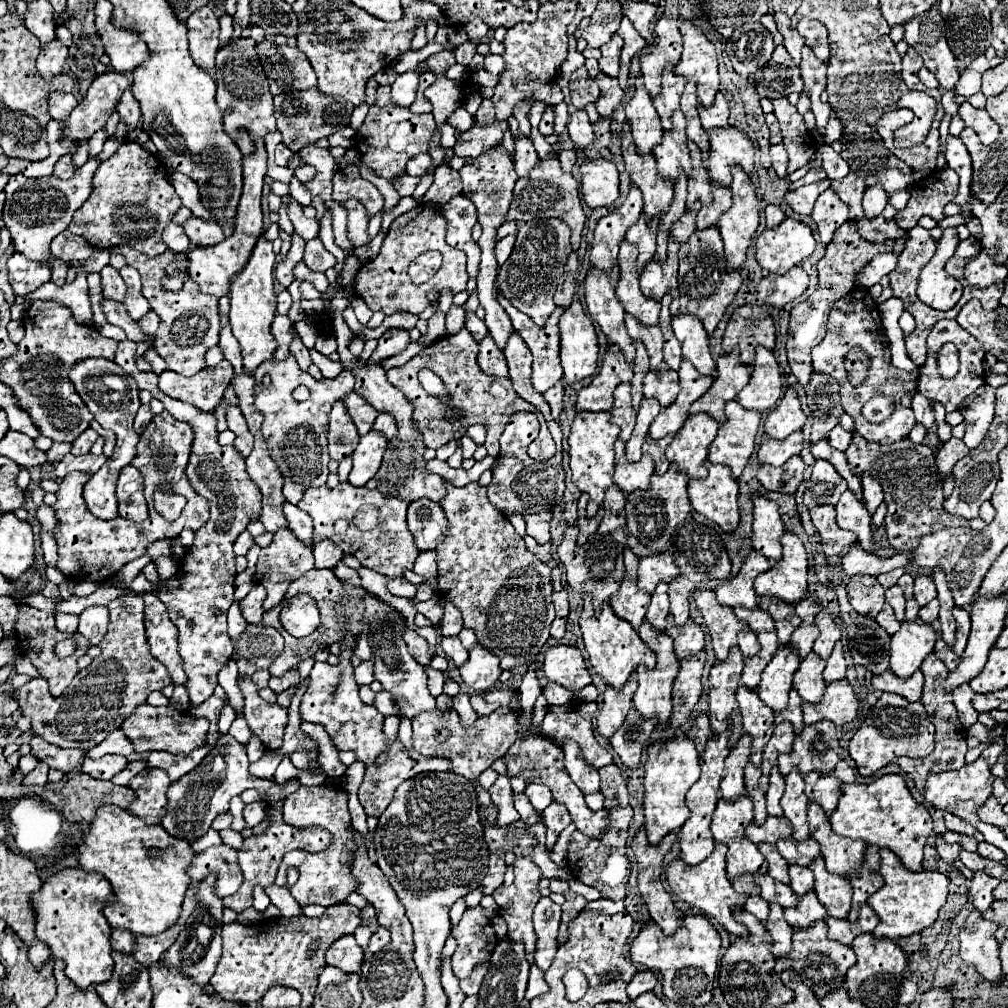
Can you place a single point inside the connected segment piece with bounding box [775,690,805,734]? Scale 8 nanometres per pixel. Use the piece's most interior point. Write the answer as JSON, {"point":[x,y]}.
{"point":[793,713]}

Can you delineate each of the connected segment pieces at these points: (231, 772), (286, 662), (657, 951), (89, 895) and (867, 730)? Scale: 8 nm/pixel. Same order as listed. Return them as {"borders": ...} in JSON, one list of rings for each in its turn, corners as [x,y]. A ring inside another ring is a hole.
{"borders":[[[[225,734],[219,740],[219,744],[213,748],[213,752],[207,754],[207,758],[201,762],[201,766],[197,766],[197,770],[191,770],[189,774],[185,774],[185,778],[171,782],[171,786],[167,790],[167,798],[169,798],[167,814],[161,818],[161,826],[171,836],[193,842],[211,828],[211,822],[219,814],[229,812],[229,800],[247,788],[257,788],[261,794],[261,800],[281,800],[285,796],[293,794],[299,788],[299,782],[295,782],[295,778],[293,778],[285,784],[275,784],[275,782],[267,782],[267,780],[251,776],[245,748],[233,736]]],[[[309,570],[305,576],[297,578],[295,582],[291,582],[291,586],[287,588],[287,596],[295,596],[299,592],[305,592],[309,594],[315,602],[317,602],[317,608],[319,608],[319,614],[321,614],[321,624],[317,628],[317,632],[313,632],[309,638],[293,638],[291,634],[287,634],[283,628],[281,628],[281,622],[279,622],[279,606],[267,610],[263,614],[263,620],[261,620],[261,626],[273,626],[281,632],[281,636],[285,638],[285,648],[283,652],[275,658],[275,662],[269,666],[269,672],[273,676],[281,676],[285,674],[287,670],[291,670],[293,666],[297,666],[301,660],[305,658],[311,658],[317,650],[323,650],[323,648],[329,648],[333,642],[339,642],[343,638],[345,632],[353,634],[353,636],[359,636],[361,632],[367,632],[367,634],[373,634],[377,628],[381,628],[387,618],[389,618],[389,612],[393,610],[389,604],[381,602],[379,598],[375,598],[373,594],[369,594],[367,590],[363,588],[355,588],[355,586],[349,586],[341,580],[337,580],[337,576],[333,574],[333,570]]],[[[685,914],[683,918],[687,918],[687,926],[679,926],[677,932],[671,936],[665,936],[655,922],[643,926],[637,938],[631,942],[629,954],[635,964],[649,966],[663,976],[663,994],[669,1000],[677,1004],[705,1006],[711,1000],[721,938],[705,916]]],[[[63,868],[49,876],[39,892],[31,894],[37,938],[49,946],[53,958],[61,958],[67,964],[67,978],[73,980],[81,990],[109,980],[113,972],[109,944],[111,926],[103,916],[103,906],[109,900],[113,900],[109,880],[103,874],[85,872],[83,868]]],[[[881,694],[877,704],[871,708],[867,720],[855,732],[849,742],[849,756],[855,760],[861,776],[873,776],[877,770],[885,768],[899,756],[923,758],[933,752],[933,736],[935,728],[927,720],[925,706],[921,702],[907,702],[897,694]]]]}

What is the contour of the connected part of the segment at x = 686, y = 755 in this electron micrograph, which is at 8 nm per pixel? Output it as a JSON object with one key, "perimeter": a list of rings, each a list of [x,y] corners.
{"perimeter":[[[685,734],[669,740],[659,740],[649,746],[649,758],[645,762],[645,828],[647,838],[657,846],[665,834],[677,830],[689,818],[689,808],[685,804],[687,790],[697,782],[701,774],[699,754],[693,746],[693,740]]]}

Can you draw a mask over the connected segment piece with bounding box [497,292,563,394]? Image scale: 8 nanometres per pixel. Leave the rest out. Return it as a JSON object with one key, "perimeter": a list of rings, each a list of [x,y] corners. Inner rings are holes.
{"perimeter":[[[497,294],[499,304],[505,308],[513,322],[513,330],[521,334],[523,342],[529,346],[533,354],[533,388],[543,394],[551,386],[555,386],[563,378],[563,370],[559,364],[559,316],[563,314],[563,308],[555,308],[551,318],[543,328],[537,328],[529,316],[521,314],[503,294]]]}

